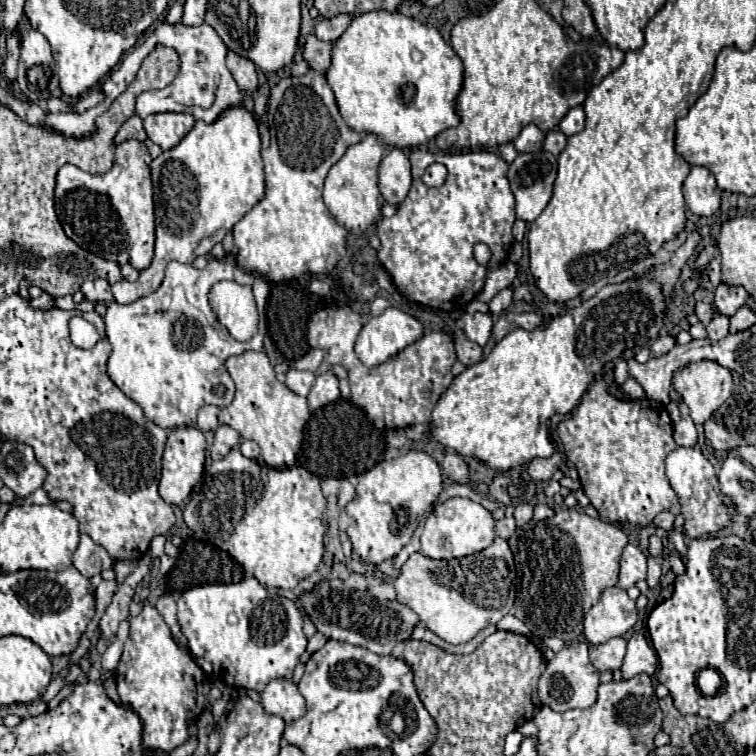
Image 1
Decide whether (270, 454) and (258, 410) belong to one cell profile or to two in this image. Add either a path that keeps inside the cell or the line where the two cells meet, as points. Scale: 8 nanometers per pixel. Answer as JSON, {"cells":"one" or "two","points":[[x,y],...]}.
{"cells":"one","points":[[266,445]]}

